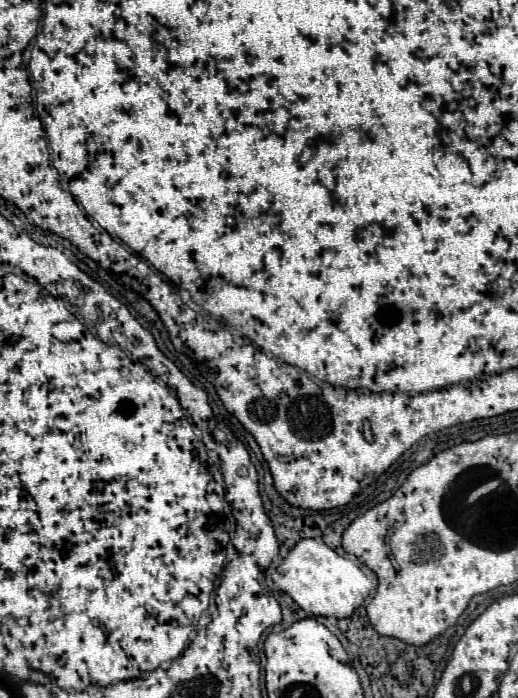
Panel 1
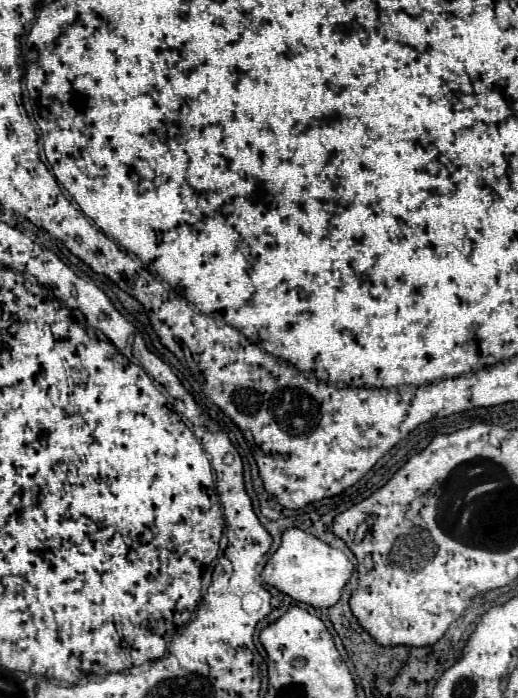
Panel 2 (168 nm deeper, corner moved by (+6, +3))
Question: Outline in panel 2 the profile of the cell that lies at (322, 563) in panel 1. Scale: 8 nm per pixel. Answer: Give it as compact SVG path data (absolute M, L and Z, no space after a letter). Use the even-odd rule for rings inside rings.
M288 528L282 534L280 548L266 562L262 578L266 584L278 588L300 604L308 604L314 608L330 608L340 600L344 586L352 578L352 572L354 566L342 550L328 546L326 542L300 528Z

